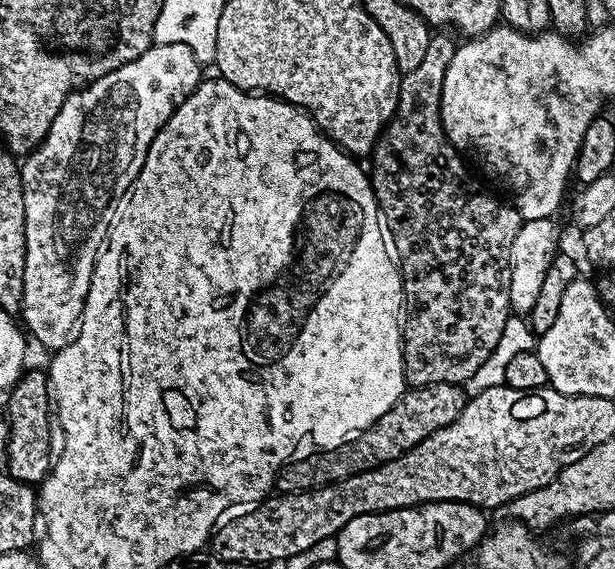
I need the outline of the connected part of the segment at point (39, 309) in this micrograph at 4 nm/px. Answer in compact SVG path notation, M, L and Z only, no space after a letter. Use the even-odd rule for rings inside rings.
M155 43L145 53L141 53L141 57L137 57L137 61L129 61L129 65L121 65L121 69L113 69L113 73L105 73L100 79L90 80L82 89L74 91L61 105L61 109L42 143L22 160L21 174L23 196L25 197L25 273L23 274L23 292L19 311L21 316L23 315L22 326L29 332L30 338L34 342L36 339L41 346L48 347L48 352L57 352L74 341L75 333L79 329L79 318L85 309L95 261L107 238L109 220L112 218L119 200L126 191L131 190L132 181L139 176L139 170L145 161L145 153L149 149L153 137L157 137L157 133L165 125L165 121L169 121L169 117L181 105L181 101L185 101L199 86L201 82L199 71L201 71L201 64L197 61L197 57L193 57L193 49L189 49L189 45Z

